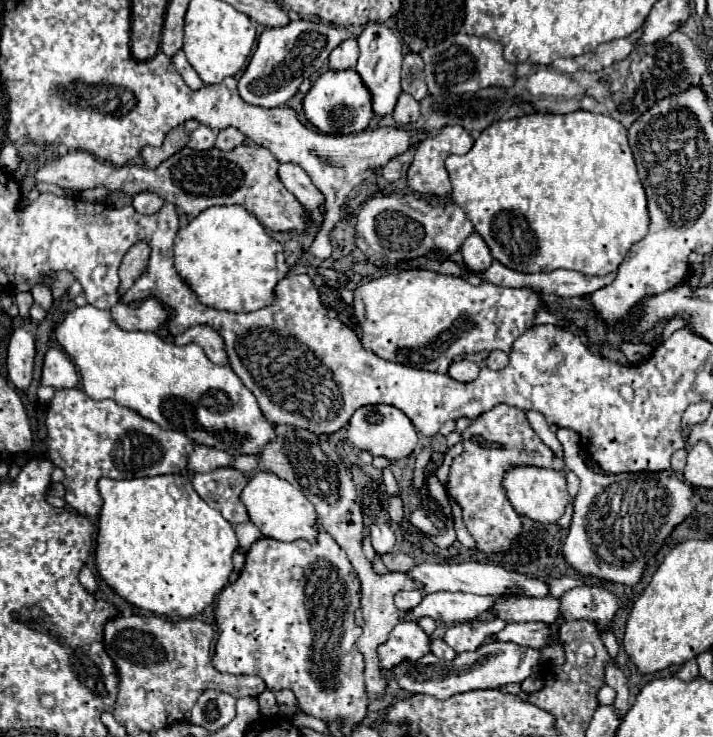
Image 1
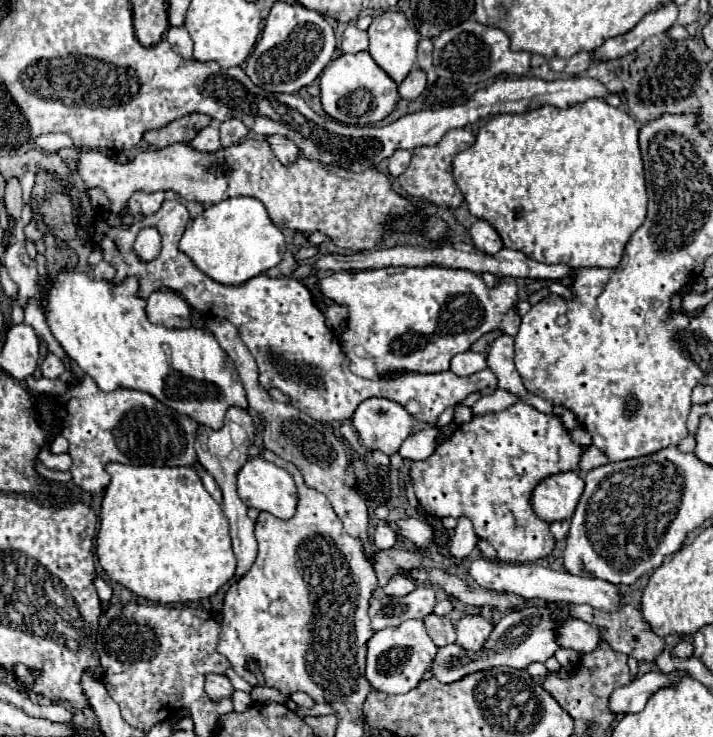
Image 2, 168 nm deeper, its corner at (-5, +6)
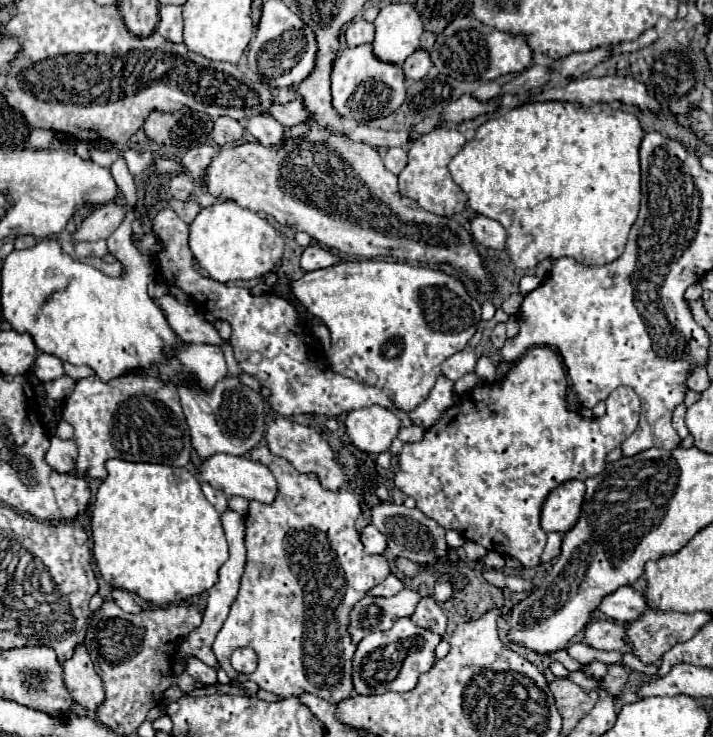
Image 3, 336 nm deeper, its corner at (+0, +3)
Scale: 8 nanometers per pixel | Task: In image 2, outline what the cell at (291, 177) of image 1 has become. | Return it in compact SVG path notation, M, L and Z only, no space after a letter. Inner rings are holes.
M269 136L267 140L281 164L295 164L295 160L299 160L299 150L291 140L281 136Z

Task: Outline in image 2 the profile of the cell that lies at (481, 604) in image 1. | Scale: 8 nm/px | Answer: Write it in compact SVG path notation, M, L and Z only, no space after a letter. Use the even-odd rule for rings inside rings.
M419 586L417 590L401 598L383 594L383 600L371 598L369 606L371 628L377 632L387 626L399 626L409 618L425 618L433 612L433 608L435 608L435 590L429 586Z

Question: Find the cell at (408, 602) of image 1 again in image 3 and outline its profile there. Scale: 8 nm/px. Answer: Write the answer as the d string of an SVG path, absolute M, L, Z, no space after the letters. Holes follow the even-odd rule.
M388 575L382 583L378 583L376 587L370 589L370 595L374 597L390 597L390 595L396 595L400 589L404 589L404 583L396 577L396 575Z

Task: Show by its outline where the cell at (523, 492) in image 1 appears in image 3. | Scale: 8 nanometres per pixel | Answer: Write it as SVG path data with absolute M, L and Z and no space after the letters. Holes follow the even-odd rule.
M566 481L556 487L542 507L542 529L546 533L566 533L578 521L586 485L584 481Z

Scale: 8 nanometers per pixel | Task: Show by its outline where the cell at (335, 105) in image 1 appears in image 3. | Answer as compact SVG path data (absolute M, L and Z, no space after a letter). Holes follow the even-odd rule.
M372 43L344 49L332 71L332 105L348 121L372 121L388 117L406 99L406 75L396 63L382 63L374 51Z

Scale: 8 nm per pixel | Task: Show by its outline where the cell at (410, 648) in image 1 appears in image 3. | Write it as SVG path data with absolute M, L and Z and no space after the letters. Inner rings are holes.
M408 617L398 619L392 629L376 631L366 635L354 653L352 659L352 683L358 695L382 695L388 691L412 691L418 683L418 677L436 663L434 649L440 643L440 635L426 631L414 625Z

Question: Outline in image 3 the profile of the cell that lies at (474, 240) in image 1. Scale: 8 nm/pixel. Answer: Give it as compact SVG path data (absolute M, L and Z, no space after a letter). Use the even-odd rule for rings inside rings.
M476 215L470 225L472 225L472 237L476 239L476 243L498 251L506 247L506 229L498 221L488 219L484 215Z

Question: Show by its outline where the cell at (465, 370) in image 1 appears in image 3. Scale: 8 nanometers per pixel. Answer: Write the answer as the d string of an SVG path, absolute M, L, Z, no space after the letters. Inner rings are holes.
M468 349L448 357L444 363L442 363L442 373L444 377L448 377L450 381L458 381L460 377L464 377L466 373L472 373L476 367L476 355Z

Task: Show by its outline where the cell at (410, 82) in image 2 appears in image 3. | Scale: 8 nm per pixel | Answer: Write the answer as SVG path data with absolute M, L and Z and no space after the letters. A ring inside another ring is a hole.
M416 49L402 65L402 69L410 81L422 79L430 67L432 67L432 61L430 61L430 55L426 49Z

